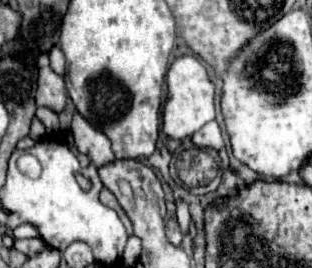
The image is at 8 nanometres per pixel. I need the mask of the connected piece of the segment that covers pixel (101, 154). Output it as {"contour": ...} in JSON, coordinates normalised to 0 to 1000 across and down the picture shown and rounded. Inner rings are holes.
{"contour":[[[253,425],[234,433],[228,493],[234,493],[234,515],[240,515],[247,560],[260,575],[285,582],[285,597],[304,627],[330,627],[330,619],[343,619],[369,597],[349,515],[330,493],[304,485],[266,433],[253,433]]]}

